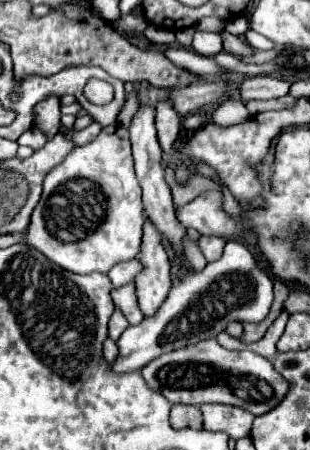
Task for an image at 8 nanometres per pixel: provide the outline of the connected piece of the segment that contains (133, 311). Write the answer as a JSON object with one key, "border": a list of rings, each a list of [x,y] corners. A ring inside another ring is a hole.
{"border":[[[134,283],[126,285],[126,287],[120,287],[120,289],[114,289],[112,291],[112,299],[114,299],[114,305],[118,309],[122,309],[124,317],[128,319],[130,325],[138,325],[144,315],[136,303],[136,293],[134,293]]]}

